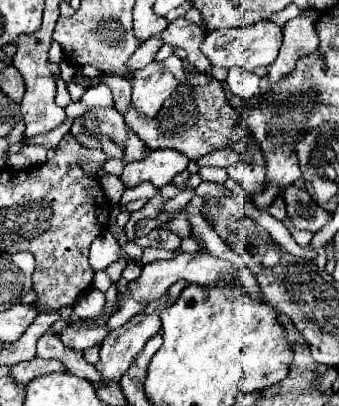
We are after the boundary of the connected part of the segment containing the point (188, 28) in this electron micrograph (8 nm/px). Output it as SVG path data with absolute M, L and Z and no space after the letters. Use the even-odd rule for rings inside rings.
M186 18L172 20L168 24L168 28L162 32L162 42L164 44L184 48L188 52L188 60L200 72L208 72L208 68L210 68L208 58L200 50L200 42L202 40L204 40L204 32L194 22L188 22Z

